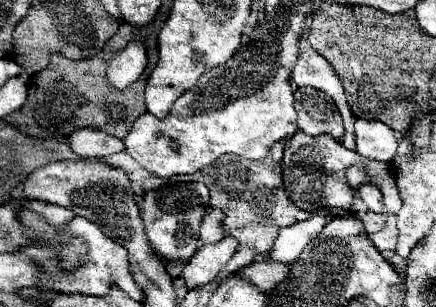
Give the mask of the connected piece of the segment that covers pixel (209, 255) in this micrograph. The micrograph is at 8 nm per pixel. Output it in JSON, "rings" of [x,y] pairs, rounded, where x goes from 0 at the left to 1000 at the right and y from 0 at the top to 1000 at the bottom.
{"rings":[[[521,769],[498,795],[466,801],[420,873],[429,932],[452,938],[489,919],[498,893],[516,873],[516,860],[530,847],[539,814],[544,814],[544,782],[534,769]]]}

